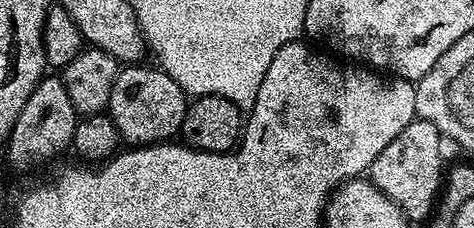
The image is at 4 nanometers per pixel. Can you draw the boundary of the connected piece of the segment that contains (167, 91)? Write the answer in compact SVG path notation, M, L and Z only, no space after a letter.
M131 63L120 68L106 107L120 138L131 147L170 142L174 138L171 136L182 130L189 104L187 94L173 83L164 69L146 69L145 66L143 63Z

